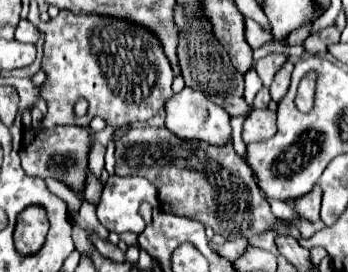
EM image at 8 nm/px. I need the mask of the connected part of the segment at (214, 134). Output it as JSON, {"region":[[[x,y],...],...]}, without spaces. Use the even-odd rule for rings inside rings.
{"region":[[[183,87],[183,91],[175,93],[171,97],[171,101],[165,103],[165,111],[167,111],[165,127],[171,133],[175,133],[179,139],[197,139],[197,141],[217,145],[217,143],[225,143],[231,135],[229,113],[223,107],[219,107],[217,103],[209,101],[203,93],[191,89],[191,87]]]}

